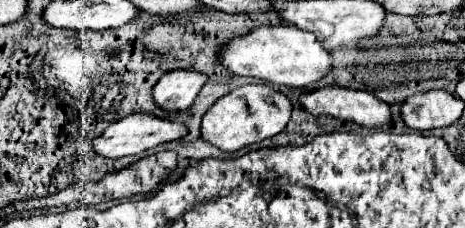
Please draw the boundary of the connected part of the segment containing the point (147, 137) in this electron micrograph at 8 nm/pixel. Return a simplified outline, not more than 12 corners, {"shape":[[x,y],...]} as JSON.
{"shape":[[137,112],[91,146],[105,158],[153,150],[189,134],[183,122]]}

